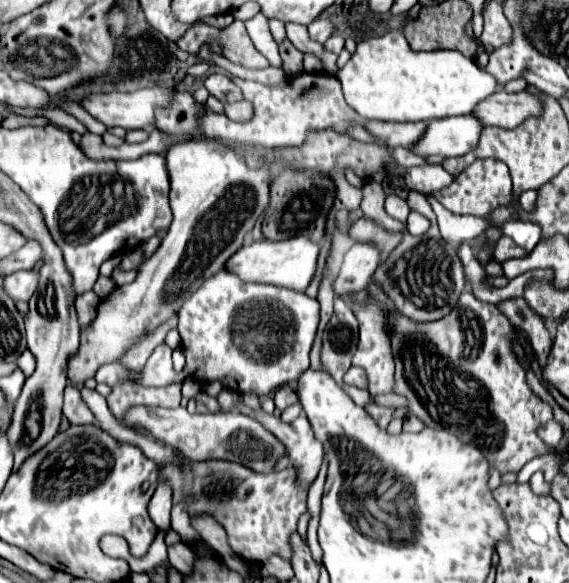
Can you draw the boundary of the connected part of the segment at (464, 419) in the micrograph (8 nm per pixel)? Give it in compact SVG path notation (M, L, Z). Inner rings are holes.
M471 290L461 294L457 308L449 316L431 324L415 324L405 316L397 316L391 330L391 348L397 364L393 392L407 398L409 412L421 418L425 426L445 428L459 440L477 446L501 474L519 472L529 460L553 452L551 446L537 436L537 428L553 418L551 408L529 390L525 370L519 366L513 350L515 340L517 332L499 308L477 300ZM467 352L473 352L473 360L467 358Z

